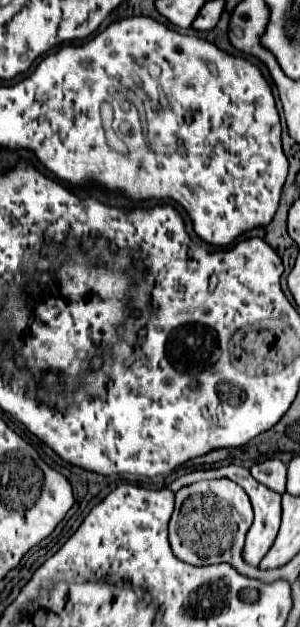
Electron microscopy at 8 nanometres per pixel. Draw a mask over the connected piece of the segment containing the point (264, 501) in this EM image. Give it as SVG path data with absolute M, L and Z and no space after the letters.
M226 465L226 467L218 467L218 469L188 473L188 475L180 477L180 479L176 479L176 481L170 485L170 489L172 489L172 491L180 491L182 487L188 487L188 485L192 485L192 483L196 483L196 481L202 481L202 479L220 479L220 477L226 477L226 479L232 479L234 483L238 483L238 485L248 493L248 497L250 497L250 501L252 501L252 507L254 507L254 523L252 523L252 527L250 527L250 531L248 531L248 535L246 535L246 545L244 545L244 555L242 555L242 559L244 559L248 565L258 567L258 563L260 563L262 557L268 553L268 549L272 547L272 543L274 543L274 539L276 539L276 535L278 535L278 527L280 527L280 501L282 501L280 495L276 495L274 491L268 491L266 487L260 487L260 485L252 479L252 475L250 475L248 469L238 467L238 465Z

